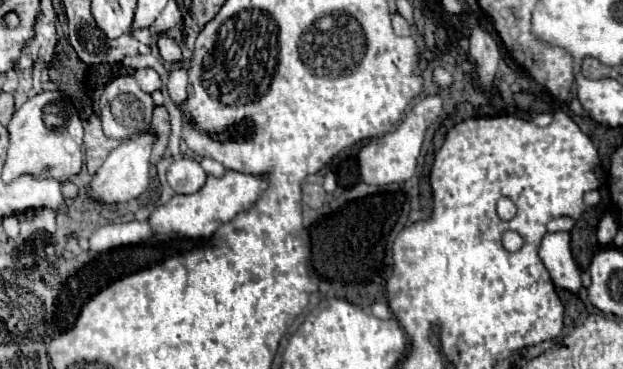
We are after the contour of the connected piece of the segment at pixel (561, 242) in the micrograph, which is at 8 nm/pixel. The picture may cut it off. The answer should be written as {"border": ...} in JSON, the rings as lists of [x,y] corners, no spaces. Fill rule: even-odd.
{"border":[[[548,233],[542,239],[538,255],[556,287],[566,289],[570,293],[578,293],[582,289],[580,269],[574,263],[568,233]]]}

